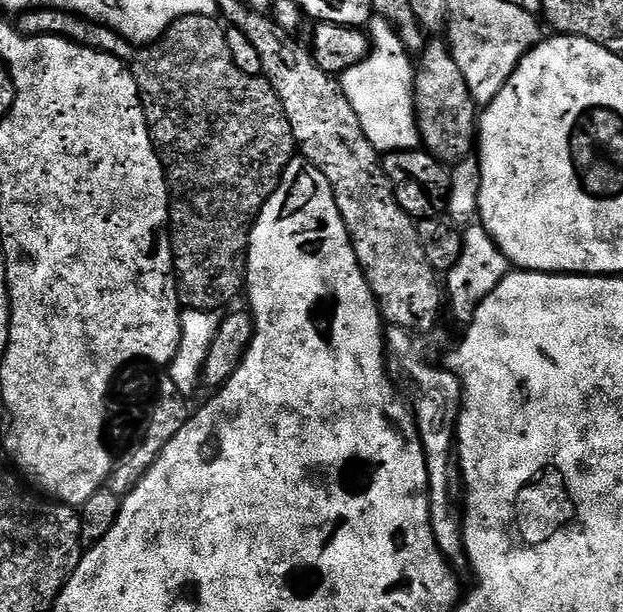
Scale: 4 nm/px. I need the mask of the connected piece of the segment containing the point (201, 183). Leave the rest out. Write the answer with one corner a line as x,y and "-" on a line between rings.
185,16
176,20
172,26
162,34
155,44
147,44
136,49
131,61
133,77
139,90
139,98
143,106
145,121
149,127
149,136
157,147
157,154
161,157
161,165
170,179
170,194
175,198
174,244
176,244
177,263
180,279
177,282
177,296
182,307
187,310
195,309
200,312
216,312
226,309
246,287
245,261
249,256
249,239
255,222
260,218
263,206
271,198
271,194
281,183
281,176
285,167
295,158
297,143
291,134
291,122
287,122
287,114
283,110
283,102
279,102
279,94
269,85
264,76
243,74
235,62
231,62
231,50
227,50
225,37
226,25
220,19
212,16

